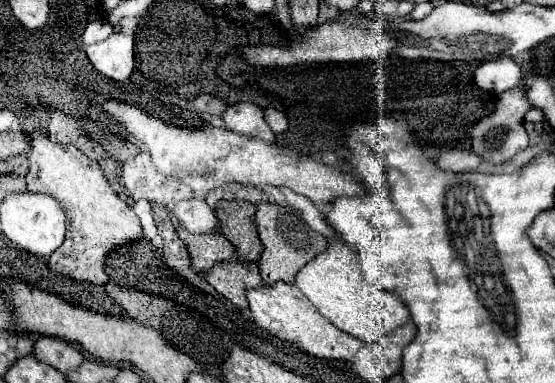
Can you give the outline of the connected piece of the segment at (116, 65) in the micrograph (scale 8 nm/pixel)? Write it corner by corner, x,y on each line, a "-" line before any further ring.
112,33
108,39
84,49
92,67
114,81
126,81
134,69
134,37

